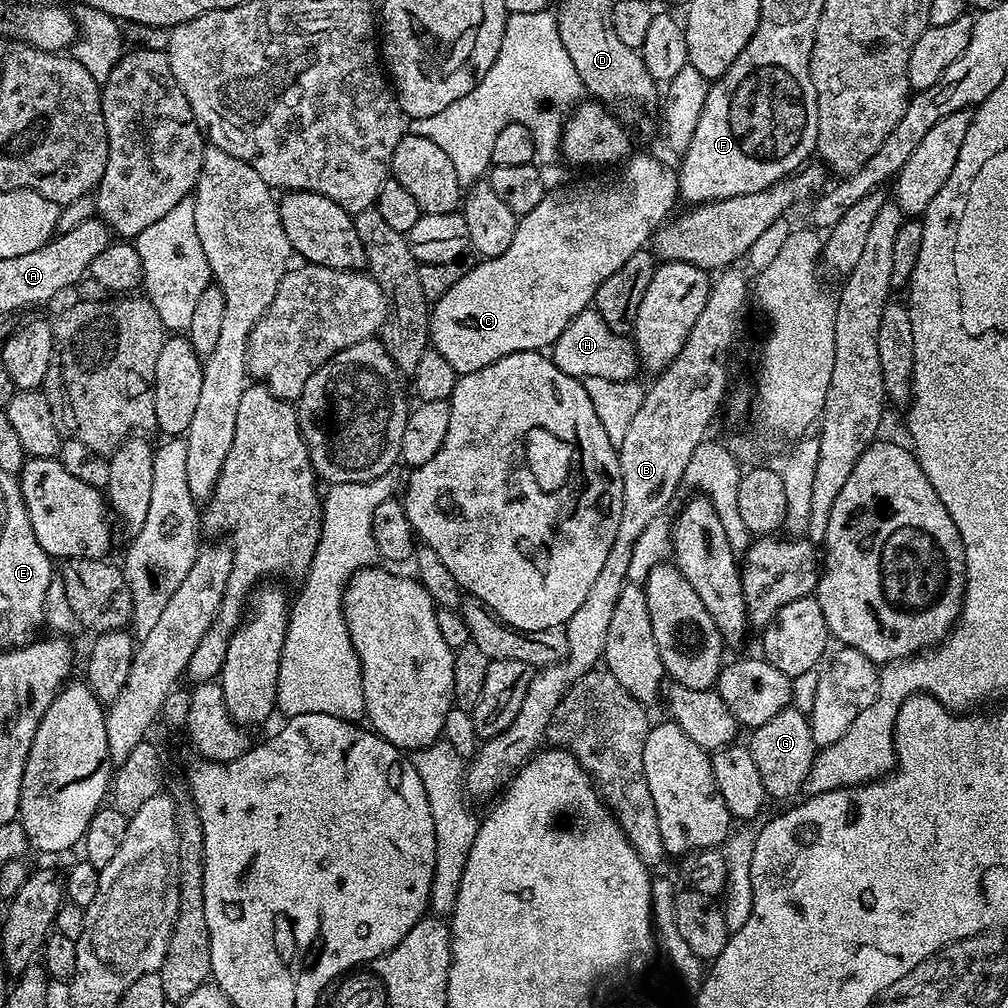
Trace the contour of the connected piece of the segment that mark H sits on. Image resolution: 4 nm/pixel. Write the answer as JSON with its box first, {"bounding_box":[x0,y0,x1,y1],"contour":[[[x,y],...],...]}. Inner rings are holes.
{"bounding_box":[550,306,638,382],"contour":[[[590,306],[578,318],[558,334],[558,338],[550,346],[550,359],[566,374],[577,378],[606,378],[617,382],[628,382],[638,372],[638,357],[636,345],[623,332],[610,330],[602,318],[602,314],[596,312],[595,307]]]}

